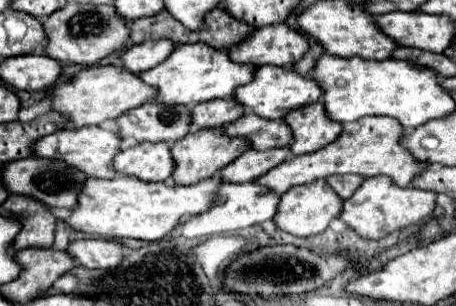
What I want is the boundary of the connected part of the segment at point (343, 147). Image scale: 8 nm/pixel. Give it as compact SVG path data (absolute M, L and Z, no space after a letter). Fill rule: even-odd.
M363 117L359 123L359 131L355 133L341 133L337 141L329 143L327 147L307 153L307 155L297 155L291 161L283 161L281 165L273 167L269 173L261 175L255 183L265 185L267 189L273 189L273 193L283 195L287 189L295 185L305 185L315 179L325 179L329 175L337 173L357 173L361 177L375 177L375 175L387 175L397 187L409 187L411 179L425 171L427 167L417 163L411 153L401 147L399 139L403 135L403 129L397 121L391 117Z

